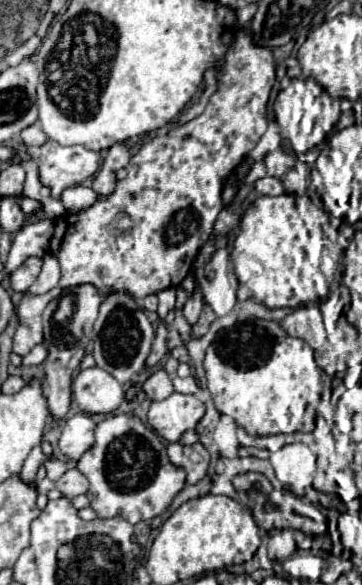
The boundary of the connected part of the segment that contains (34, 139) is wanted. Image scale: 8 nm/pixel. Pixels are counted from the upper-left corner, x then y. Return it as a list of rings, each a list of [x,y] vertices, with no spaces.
[[[30,125],[20,133],[20,141],[26,147],[40,147],[46,141],[46,133],[42,131],[40,125]]]

